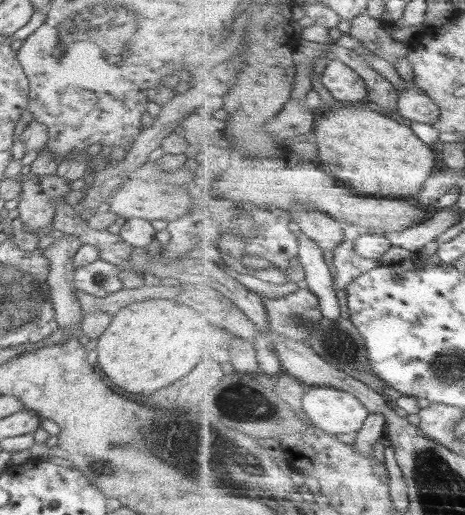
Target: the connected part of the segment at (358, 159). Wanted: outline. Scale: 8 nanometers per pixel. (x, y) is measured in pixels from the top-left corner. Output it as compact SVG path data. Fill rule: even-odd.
M344 102L334 111L318 116L312 140L316 141L323 166L333 177L344 183L344 187L366 193L376 198L409 198L419 194L437 171L438 155L434 146L427 145L410 128L409 122L384 114L372 105L351 105Z

